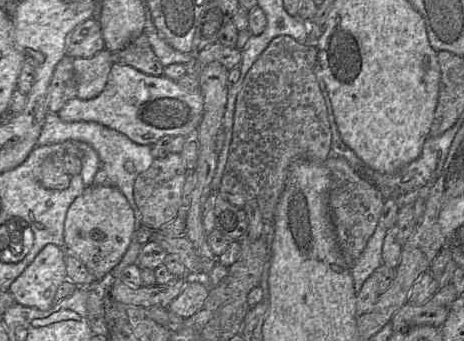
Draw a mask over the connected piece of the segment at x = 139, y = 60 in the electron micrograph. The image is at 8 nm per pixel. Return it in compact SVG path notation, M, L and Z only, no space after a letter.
M144 33L125 49L111 53L111 60L113 63L129 65L151 76L163 76L164 66L158 61Z

